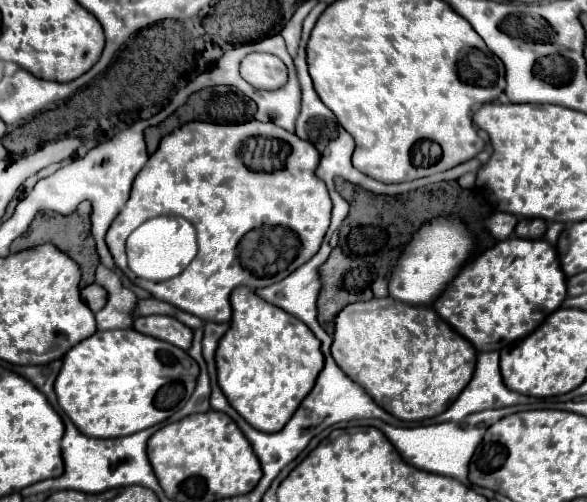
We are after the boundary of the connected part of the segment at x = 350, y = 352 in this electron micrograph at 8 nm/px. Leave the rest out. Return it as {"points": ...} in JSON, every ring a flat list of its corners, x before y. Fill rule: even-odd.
{"points":[[391,297,357,301,347,305,335,319,331,355,343,373,359,383,371,399,401,421,423,421,443,413,465,389,475,371,477,351,467,345,431,307,417,307]]}

